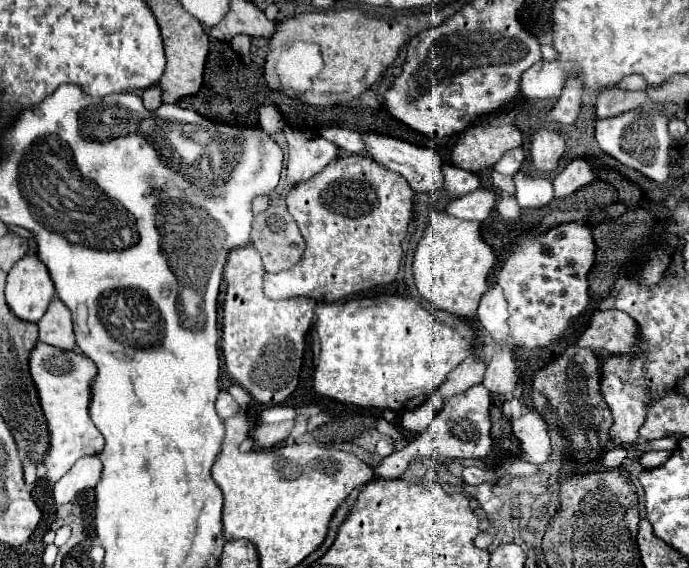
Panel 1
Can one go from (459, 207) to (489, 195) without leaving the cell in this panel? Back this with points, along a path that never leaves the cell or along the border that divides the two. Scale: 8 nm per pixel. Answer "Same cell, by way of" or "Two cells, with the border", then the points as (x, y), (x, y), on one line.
Same cell, by way of (473, 199)

